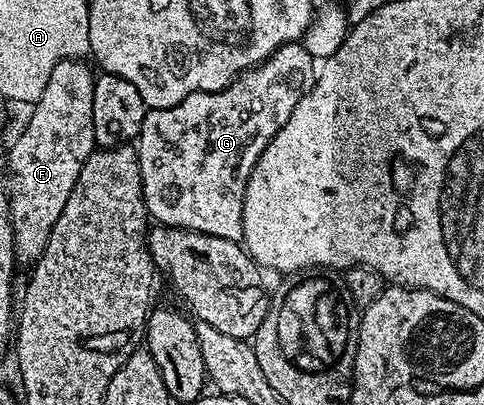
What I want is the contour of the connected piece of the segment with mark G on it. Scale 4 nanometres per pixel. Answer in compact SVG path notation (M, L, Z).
M304 44L281 45L267 60L261 62L260 65L253 66L252 69L245 70L225 89L220 89L214 93L192 93L187 95L187 99L175 103L175 107L149 109L142 120L141 131L135 138L146 214L152 220L154 217L154 222L157 225L168 225L170 229L187 229L191 233L206 233L207 235L215 235L219 239L231 239L240 242L243 235L243 199L245 198L247 179L251 179L251 171L255 167L259 155L263 155L267 143L271 143L271 139L280 131L283 123L287 123L287 119L291 119L291 111L295 111L295 103L299 103L299 99L303 99L303 95L307 95L307 91L313 86L314 80L315 59L305 50Z

